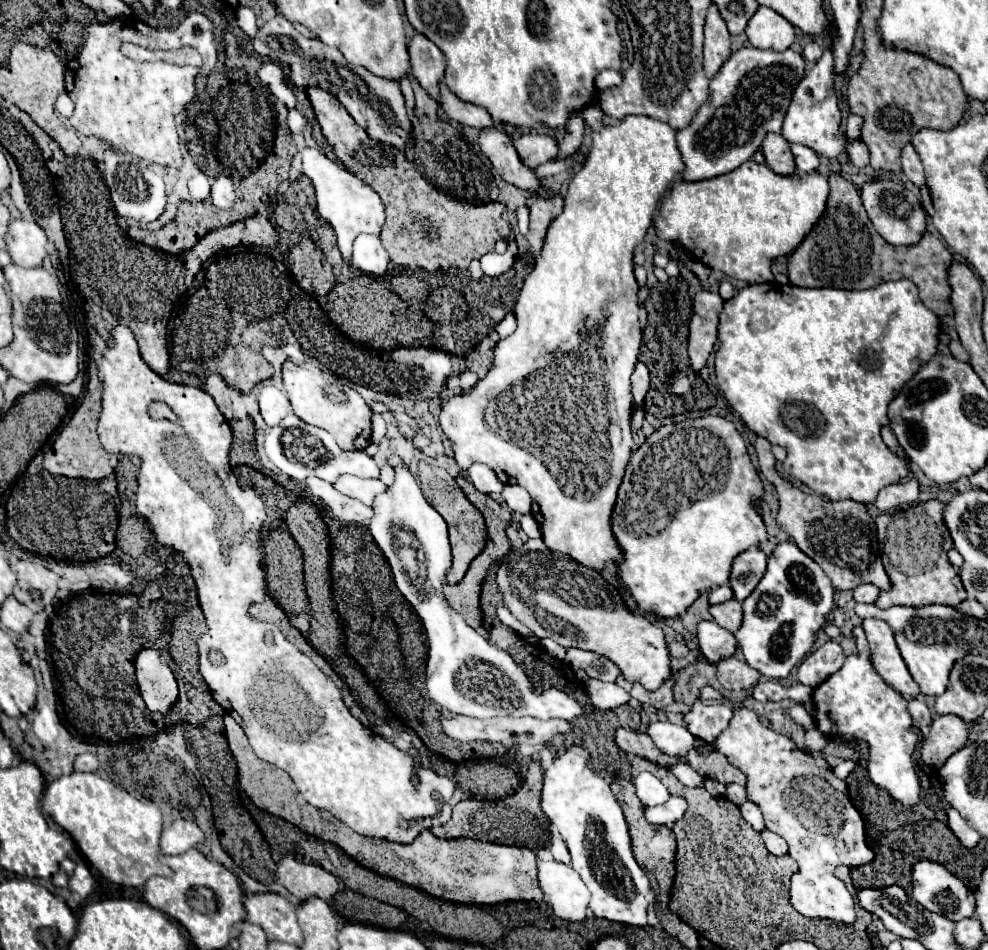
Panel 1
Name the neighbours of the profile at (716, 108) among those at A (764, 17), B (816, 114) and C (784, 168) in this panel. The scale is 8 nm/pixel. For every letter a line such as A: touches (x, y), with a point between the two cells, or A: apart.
A: touches (767, 48)
B: touches (791, 99)
C: touches (765, 138)

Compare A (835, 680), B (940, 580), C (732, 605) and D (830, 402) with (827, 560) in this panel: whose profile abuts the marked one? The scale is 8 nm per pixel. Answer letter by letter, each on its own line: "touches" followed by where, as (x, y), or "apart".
A: apart
B: touches (881, 558)
C: apart
D: touches (837, 500)

